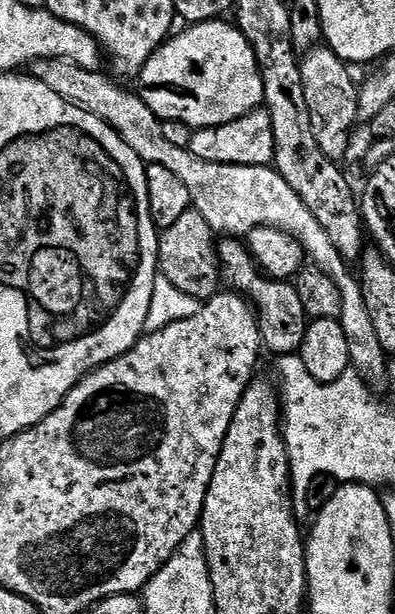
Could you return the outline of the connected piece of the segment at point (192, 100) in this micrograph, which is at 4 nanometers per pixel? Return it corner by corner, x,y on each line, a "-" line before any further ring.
228,21
193,23
185,26
184,32
173,34
146,61
140,70
138,94
140,100
156,115
157,120
177,119
187,127
220,127
257,110
264,102
264,86
260,66
256,63
254,49
240,32
240,28

